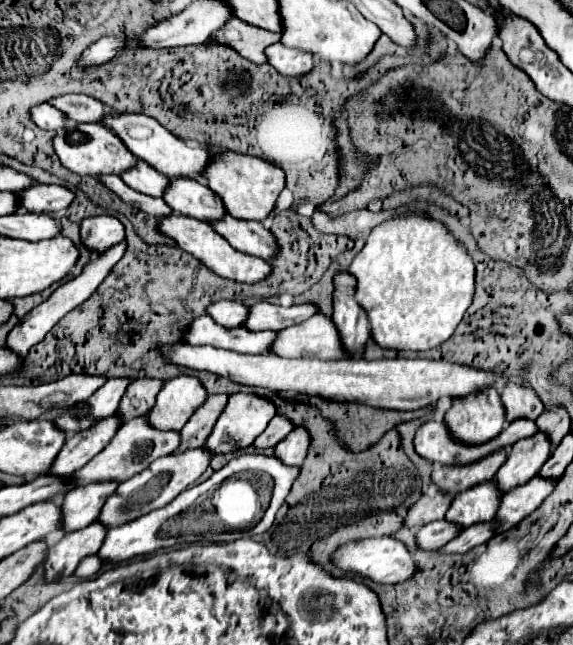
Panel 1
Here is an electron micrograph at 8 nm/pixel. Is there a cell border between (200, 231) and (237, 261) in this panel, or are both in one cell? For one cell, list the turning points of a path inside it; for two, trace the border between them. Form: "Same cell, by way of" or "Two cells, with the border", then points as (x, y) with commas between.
Same cell, by way of (215, 247)

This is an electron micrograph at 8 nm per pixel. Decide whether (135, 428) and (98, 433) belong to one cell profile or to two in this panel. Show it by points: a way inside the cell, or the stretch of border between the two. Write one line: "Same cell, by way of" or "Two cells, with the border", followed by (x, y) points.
Two cells, with the border (71, 476), (76, 471), (82, 469), (82, 467), (85, 467), (86, 463), (90, 462), (90, 459), (93, 459), (114, 439), (123, 422)

